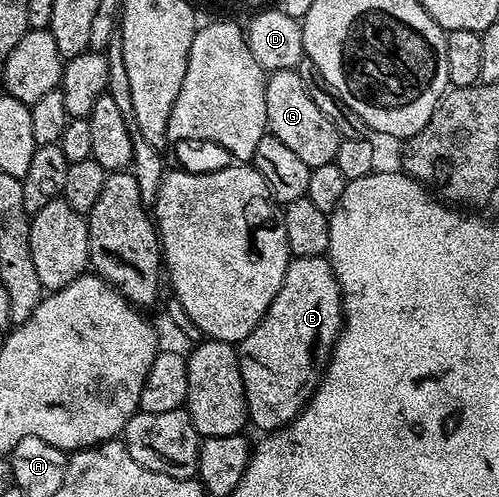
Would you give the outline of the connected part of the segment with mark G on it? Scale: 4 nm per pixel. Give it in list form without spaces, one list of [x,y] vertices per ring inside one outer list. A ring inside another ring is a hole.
[[[299,69],[274,70],[267,75],[265,84],[267,133],[282,140],[283,149],[293,154],[295,161],[302,161],[307,168],[330,164],[336,161],[341,136],[338,128],[310,100],[306,92],[304,74]]]

